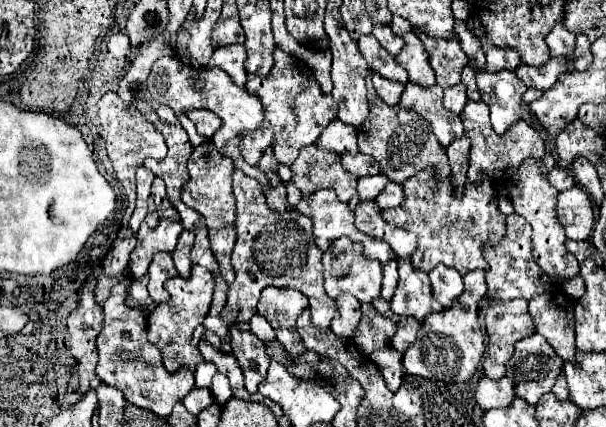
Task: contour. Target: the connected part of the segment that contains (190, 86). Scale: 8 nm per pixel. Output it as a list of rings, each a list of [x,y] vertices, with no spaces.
[[[164,56],[164,58],[156,60],[152,66],[152,72],[148,76],[148,90],[154,100],[170,106],[178,114],[204,108],[204,110],[210,110],[216,116],[220,116],[224,124],[211,138],[212,143],[220,154],[230,156],[238,170],[242,170],[246,176],[258,180],[260,184],[264,182],[264,172],[254,166],[248,166],[248,162],[244,162],[239,149],[240,132],[258,128],[264,118],[260,100],[256,96],[248,94],[244,88],[238,88],[224,70],[220,70],[220,68],[190,68],[190,66],[182,64],[182,60],[178,56]]]

